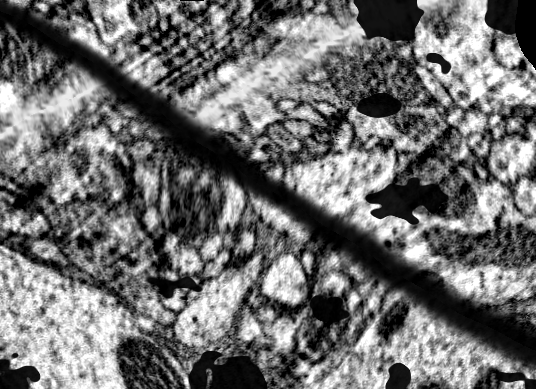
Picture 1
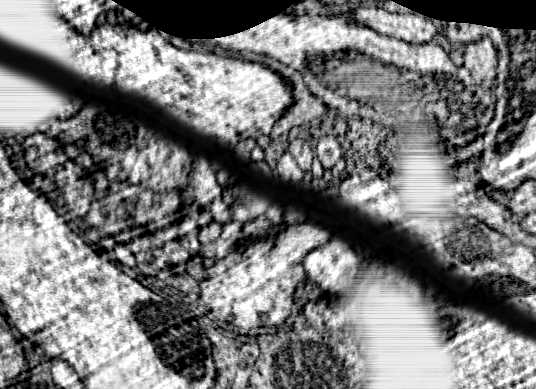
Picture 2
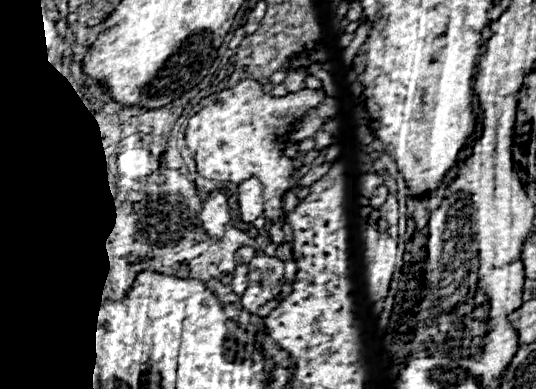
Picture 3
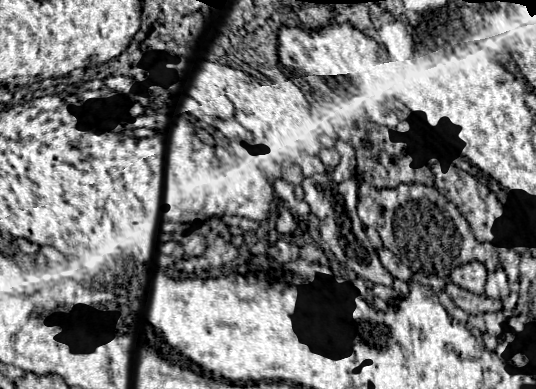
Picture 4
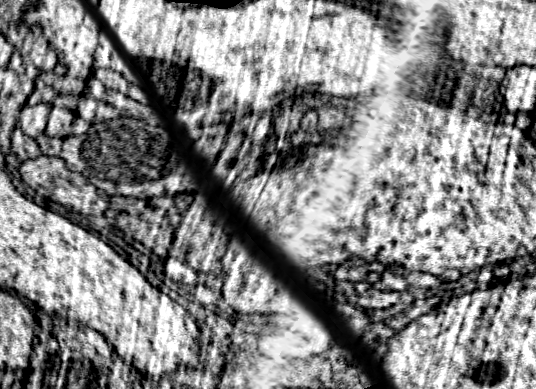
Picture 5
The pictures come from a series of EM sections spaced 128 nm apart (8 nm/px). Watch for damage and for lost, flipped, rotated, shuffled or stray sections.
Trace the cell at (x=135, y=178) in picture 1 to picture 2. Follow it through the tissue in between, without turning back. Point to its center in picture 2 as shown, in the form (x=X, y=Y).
(x=201, y=186)

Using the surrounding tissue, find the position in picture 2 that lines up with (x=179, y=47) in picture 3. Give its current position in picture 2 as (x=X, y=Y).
(x=145, y=329)

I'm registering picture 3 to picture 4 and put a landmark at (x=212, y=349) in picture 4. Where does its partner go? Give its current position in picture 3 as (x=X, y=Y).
(x=459, y=150)

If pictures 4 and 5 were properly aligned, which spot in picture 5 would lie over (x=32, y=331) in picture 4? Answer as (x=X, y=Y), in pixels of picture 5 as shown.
(x=502, y=30)

